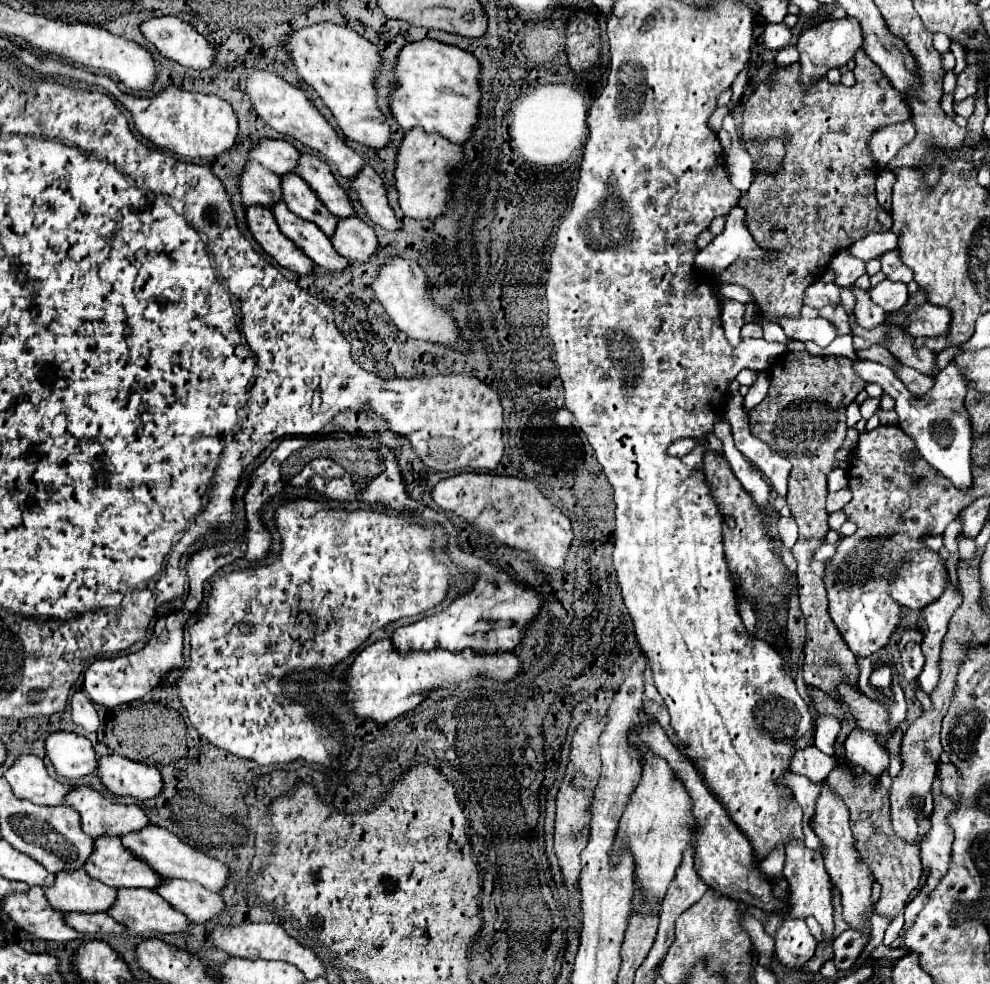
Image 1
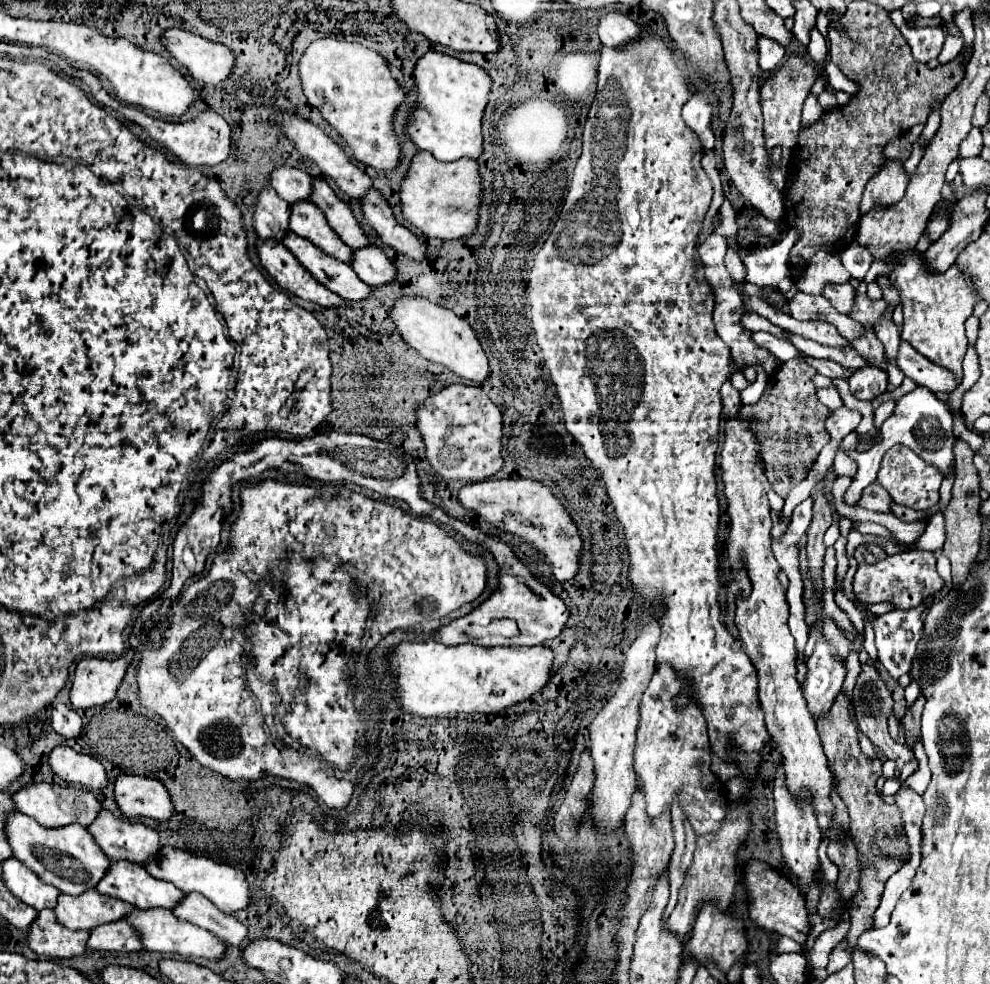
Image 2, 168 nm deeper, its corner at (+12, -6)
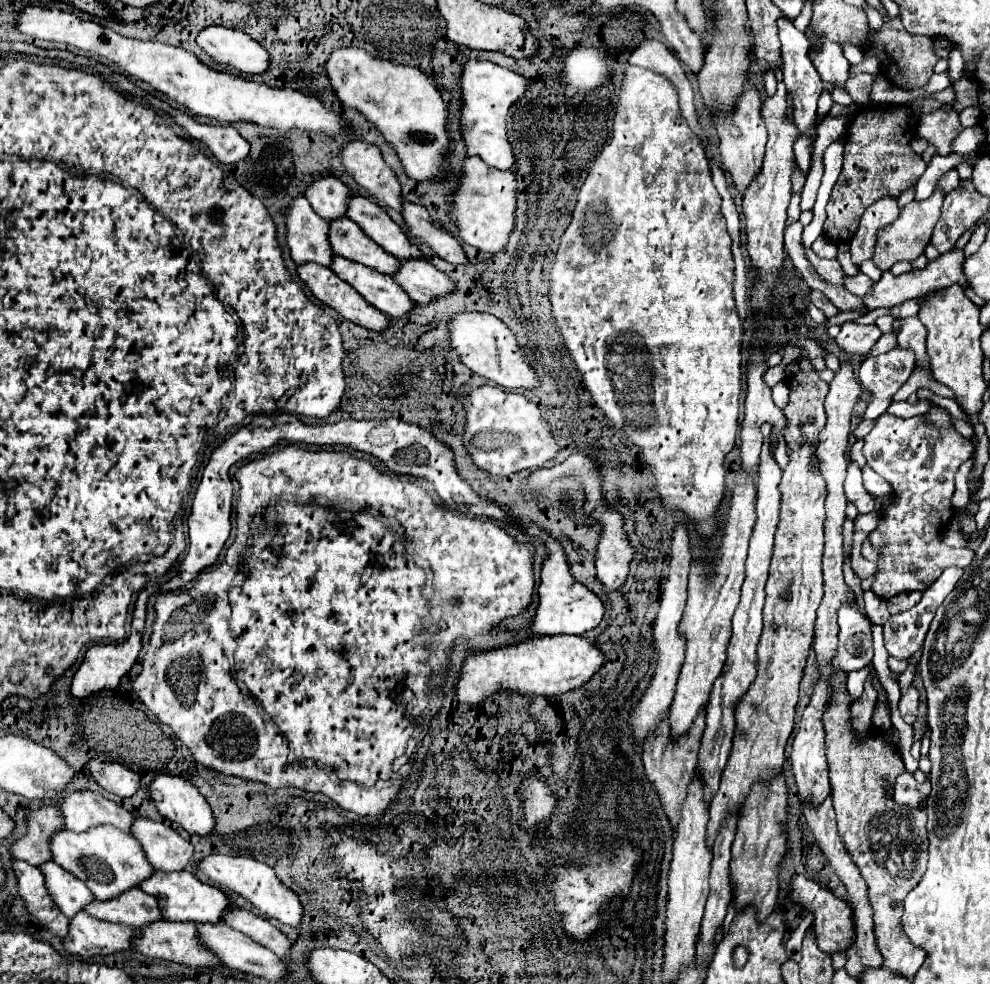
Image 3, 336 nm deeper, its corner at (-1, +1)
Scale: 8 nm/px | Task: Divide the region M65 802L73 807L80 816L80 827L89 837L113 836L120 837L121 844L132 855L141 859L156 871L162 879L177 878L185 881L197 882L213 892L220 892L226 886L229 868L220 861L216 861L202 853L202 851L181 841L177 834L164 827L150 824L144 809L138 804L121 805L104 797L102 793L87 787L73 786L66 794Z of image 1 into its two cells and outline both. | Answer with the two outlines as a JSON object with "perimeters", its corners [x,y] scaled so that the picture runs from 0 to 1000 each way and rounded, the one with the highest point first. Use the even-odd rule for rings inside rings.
{"perimeters":[[[[87,798],[74,799],[67,807],[66,815],[78,824],[79,829],[81,829],[82,843],[93,852],[100,850],[121,851],[144,842],[152,837],[148,827],[140,817],[122,818],[122,816],[108,812],[103,806]]],[[[151,837],[144,842],[122,849],[121,854],[133,869],[148,877],[164,893],[179,892],[199,896],[215,907],[222,907],[228,900],[228,894],[230,894],[232,887],[228,879],[207,869],[193,859],[189,859],[183,855],[182,851],[179,851],[179,848],[173,847],[166,840]]]]}

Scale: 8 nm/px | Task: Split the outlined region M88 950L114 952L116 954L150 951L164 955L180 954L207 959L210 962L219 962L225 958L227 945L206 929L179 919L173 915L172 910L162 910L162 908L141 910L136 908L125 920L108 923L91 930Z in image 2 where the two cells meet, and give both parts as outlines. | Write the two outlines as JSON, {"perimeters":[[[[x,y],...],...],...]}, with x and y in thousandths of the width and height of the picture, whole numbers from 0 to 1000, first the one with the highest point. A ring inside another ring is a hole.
{"perimeters":[[[[137,923],[137,925],[133,926],[133,929],[129,930],[129,933],[126,933],[126,936],[134,940],[136,945],[140,947],[147,966],[166,971],[182,970],[184,972],[209,975],[212,978],[221,978],[227,974],[227,966],[229,966],[227,957],[215,950],[215,948],[208,946],[208,944],[181,934],[175,930],[174,925],[164,925],[164,923],[142,925]]],[[[126,935],[109,938],[92,945],[89,965],[117,970],[147,966],[140,947]]]]}

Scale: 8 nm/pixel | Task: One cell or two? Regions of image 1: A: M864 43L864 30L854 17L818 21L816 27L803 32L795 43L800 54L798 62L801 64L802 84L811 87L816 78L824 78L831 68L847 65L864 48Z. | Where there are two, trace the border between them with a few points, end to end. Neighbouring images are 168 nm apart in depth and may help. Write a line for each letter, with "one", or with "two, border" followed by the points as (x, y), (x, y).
A: one

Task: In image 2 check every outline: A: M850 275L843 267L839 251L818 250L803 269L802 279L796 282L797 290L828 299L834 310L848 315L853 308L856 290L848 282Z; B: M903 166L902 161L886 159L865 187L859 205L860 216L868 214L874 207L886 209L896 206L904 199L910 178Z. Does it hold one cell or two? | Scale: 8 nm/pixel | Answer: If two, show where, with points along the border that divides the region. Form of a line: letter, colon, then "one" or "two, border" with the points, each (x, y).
A: two, border (847, 282), (830, 283), (821, 293)
B: one

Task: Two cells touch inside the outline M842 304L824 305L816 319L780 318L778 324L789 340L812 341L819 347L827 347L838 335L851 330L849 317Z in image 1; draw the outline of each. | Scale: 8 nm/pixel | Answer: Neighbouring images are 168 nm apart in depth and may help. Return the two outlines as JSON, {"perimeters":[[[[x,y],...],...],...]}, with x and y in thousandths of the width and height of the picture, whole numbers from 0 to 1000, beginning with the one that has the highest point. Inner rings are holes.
{"perimeters":[[[[837,309],[826,314],[827,321],[835,324],[835,326],[839,326],[841,330],[844,330],[848,340],[857,339],[860,335],[858,322],[852,313],[851,309]]],[[[828,321],[824,324],[788,323],[786,329],[797,346],[820,347],[829,354],[835,353],[843,342],[848,340],[844,330]]]]}

